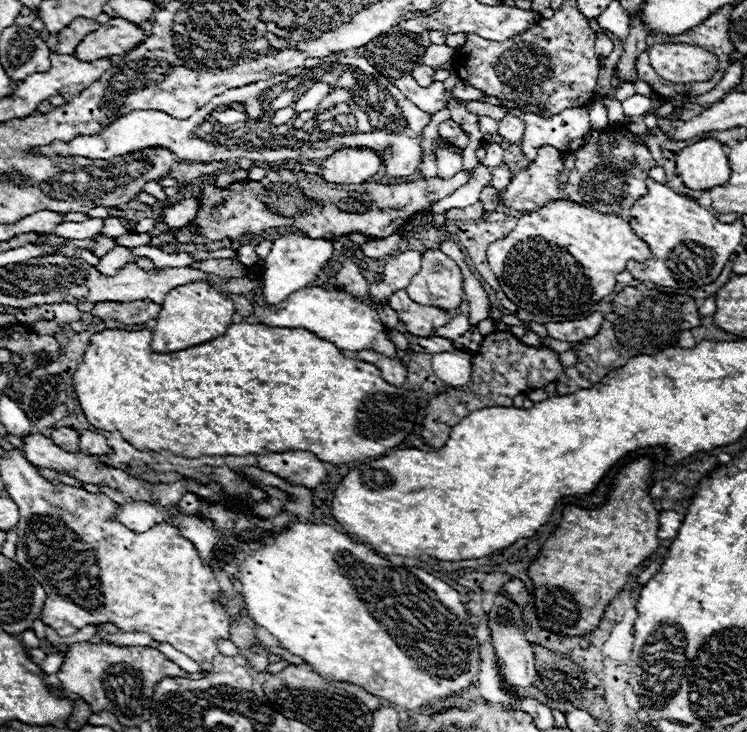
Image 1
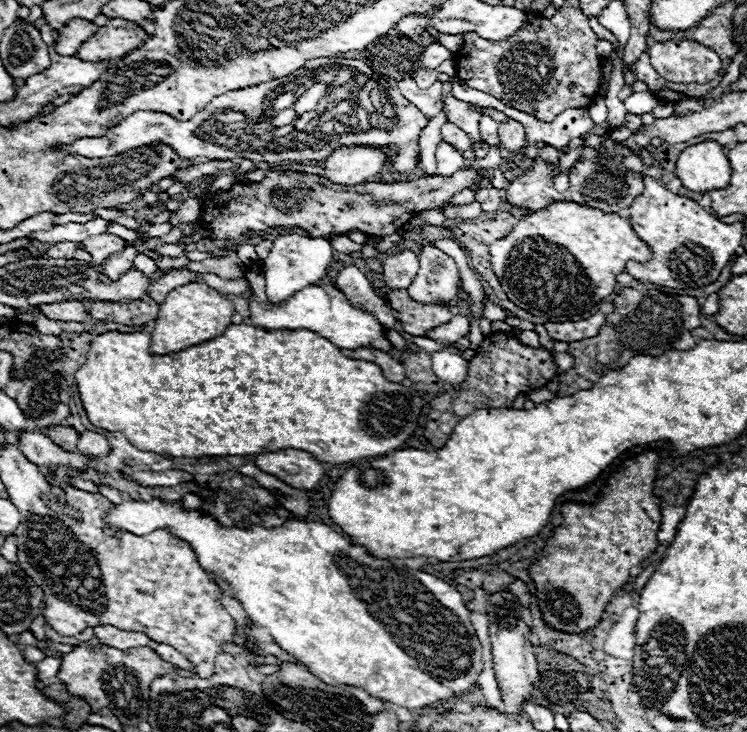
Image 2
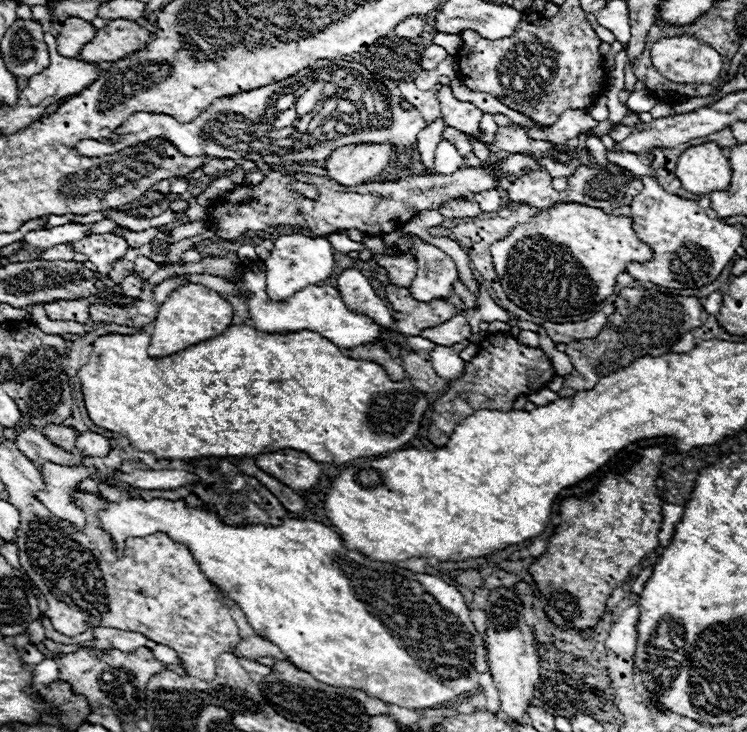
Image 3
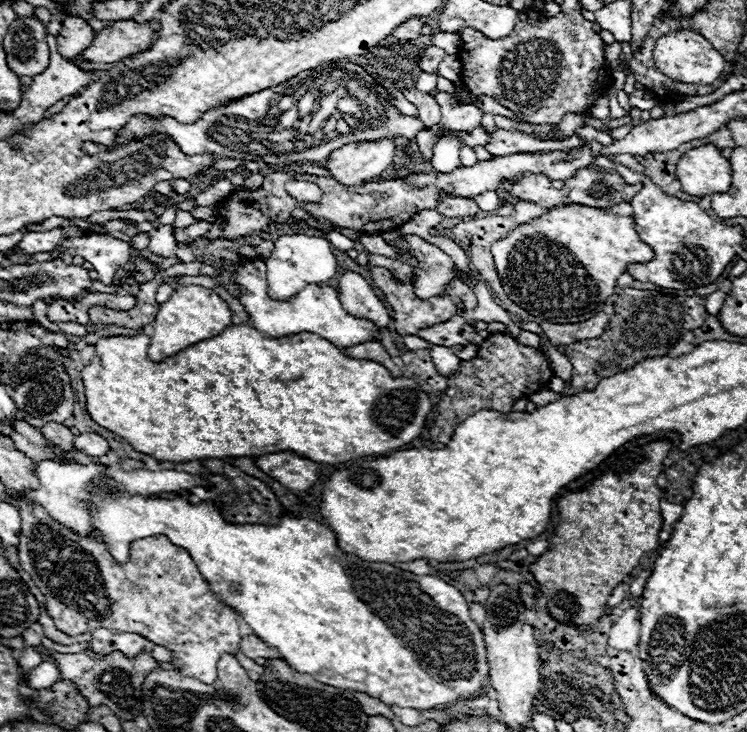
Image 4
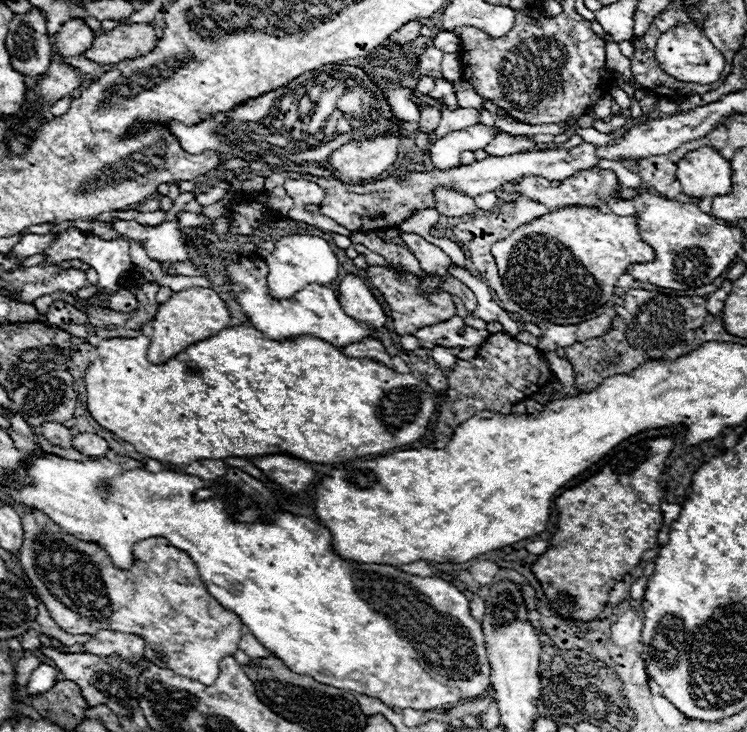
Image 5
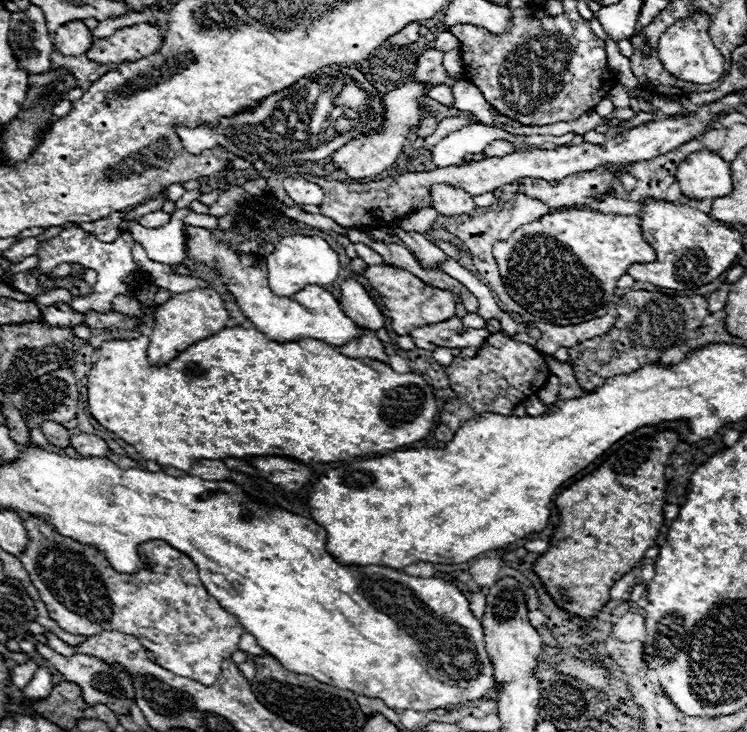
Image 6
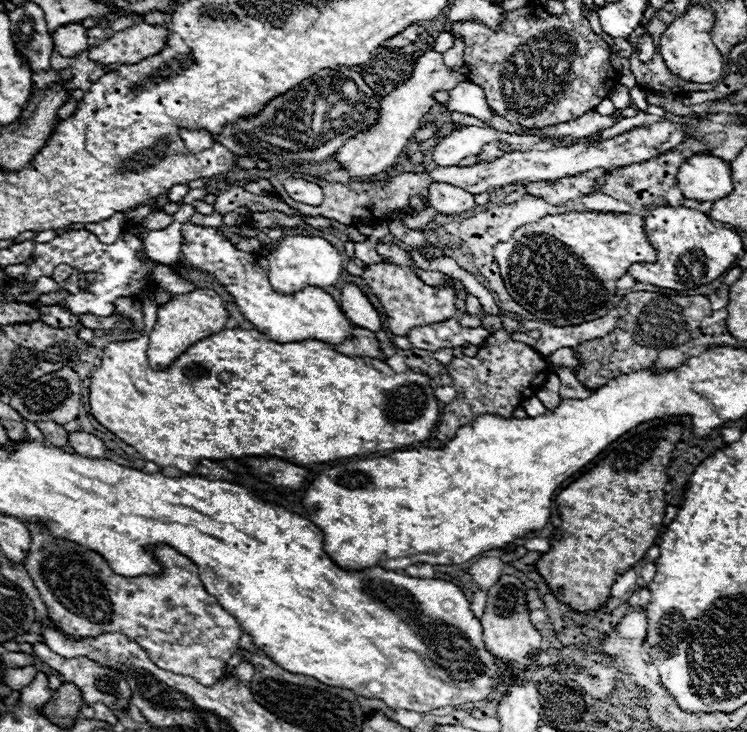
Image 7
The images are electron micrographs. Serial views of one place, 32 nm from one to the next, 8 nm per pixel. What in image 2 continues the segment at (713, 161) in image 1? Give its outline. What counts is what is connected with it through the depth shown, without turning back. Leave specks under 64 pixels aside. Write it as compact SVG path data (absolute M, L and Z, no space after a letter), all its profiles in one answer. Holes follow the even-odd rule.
M706 140L684 148L676 162L676 176L694 192L726 188L730 182L730 162L724 154L724 146Z

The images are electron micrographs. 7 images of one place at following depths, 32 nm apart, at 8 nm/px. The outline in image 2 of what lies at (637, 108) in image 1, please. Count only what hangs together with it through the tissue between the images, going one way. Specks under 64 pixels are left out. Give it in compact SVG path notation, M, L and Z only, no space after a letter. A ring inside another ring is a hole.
M634 92L630 98L624 100L626 112L628 114L638 114L638 116L650 112L656 104L658 104L658 100L656 100L656 96L652 92L648 92L648 94L646 92Z

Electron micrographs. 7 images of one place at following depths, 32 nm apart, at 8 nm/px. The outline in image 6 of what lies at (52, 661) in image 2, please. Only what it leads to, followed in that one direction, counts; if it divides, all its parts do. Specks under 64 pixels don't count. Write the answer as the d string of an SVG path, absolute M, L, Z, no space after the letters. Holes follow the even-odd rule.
M40 666L34 672L30 684L24 688L24 694L32 696L32 698L40 698L40 696L48 694L50 688L52 688L52 670L46 668L46 666Z

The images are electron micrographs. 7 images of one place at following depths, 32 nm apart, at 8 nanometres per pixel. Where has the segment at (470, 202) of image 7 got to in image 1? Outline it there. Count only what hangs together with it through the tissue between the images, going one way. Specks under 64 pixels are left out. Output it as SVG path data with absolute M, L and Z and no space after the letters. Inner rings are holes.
M480 202L468 206L468 208L452 208L446 214L446 220L480 220L484 214L484 208Z

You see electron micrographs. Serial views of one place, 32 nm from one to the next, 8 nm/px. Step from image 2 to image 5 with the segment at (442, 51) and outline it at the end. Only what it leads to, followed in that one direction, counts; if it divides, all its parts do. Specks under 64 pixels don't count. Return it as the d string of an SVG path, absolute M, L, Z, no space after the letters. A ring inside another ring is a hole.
M430 46L424 50L424 54L420 56L418 60L418 68L420 68L420 74L428 74L428 76L434 76L434 78L442 78L440 74L440 65L444 52Z

